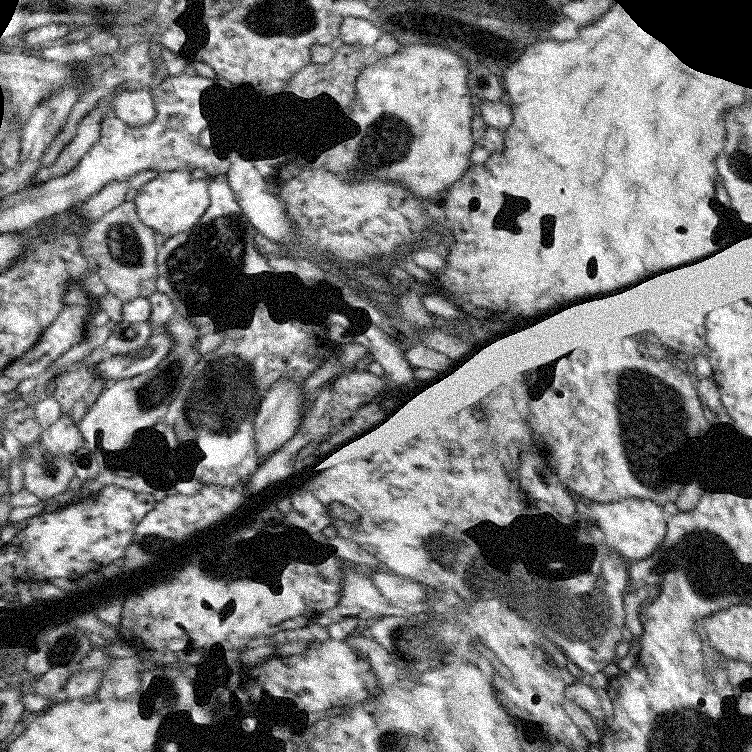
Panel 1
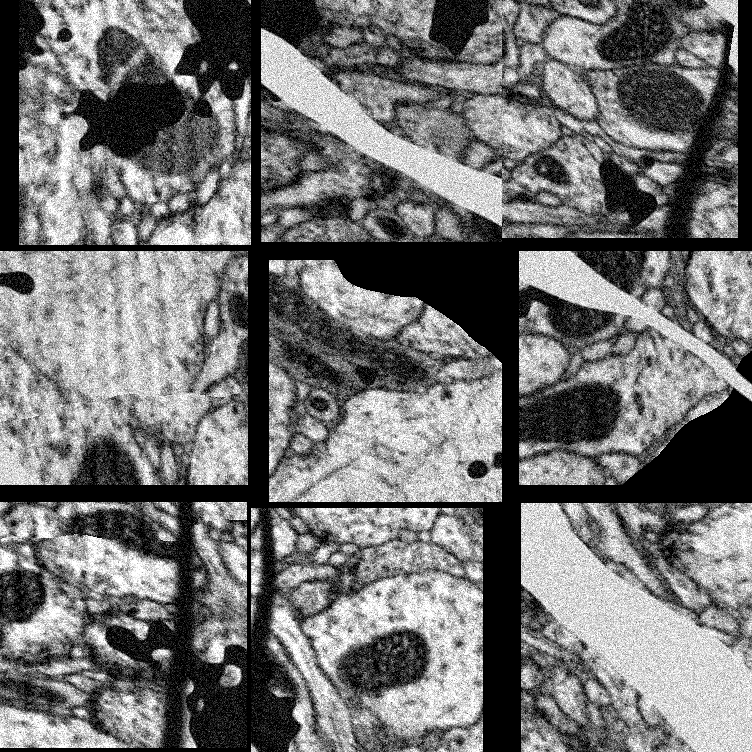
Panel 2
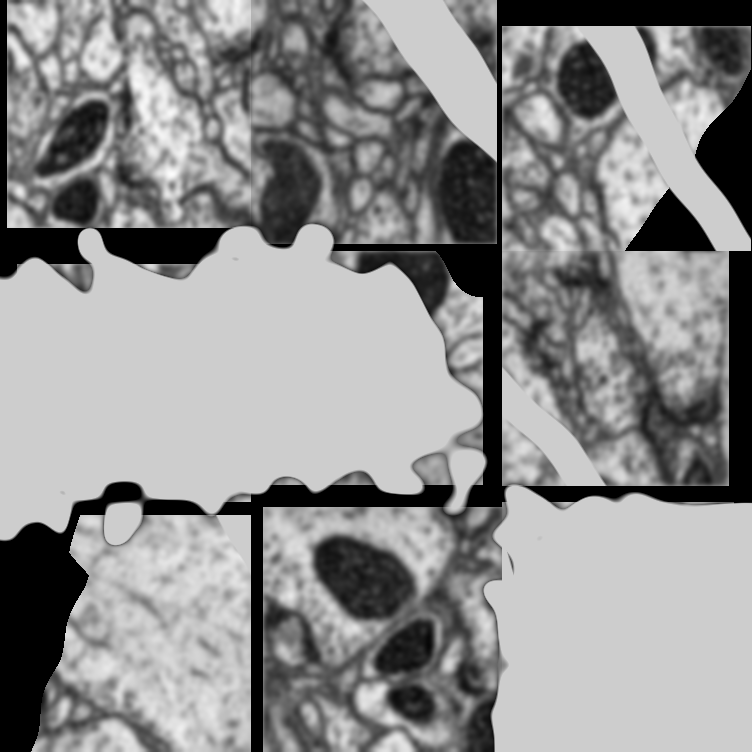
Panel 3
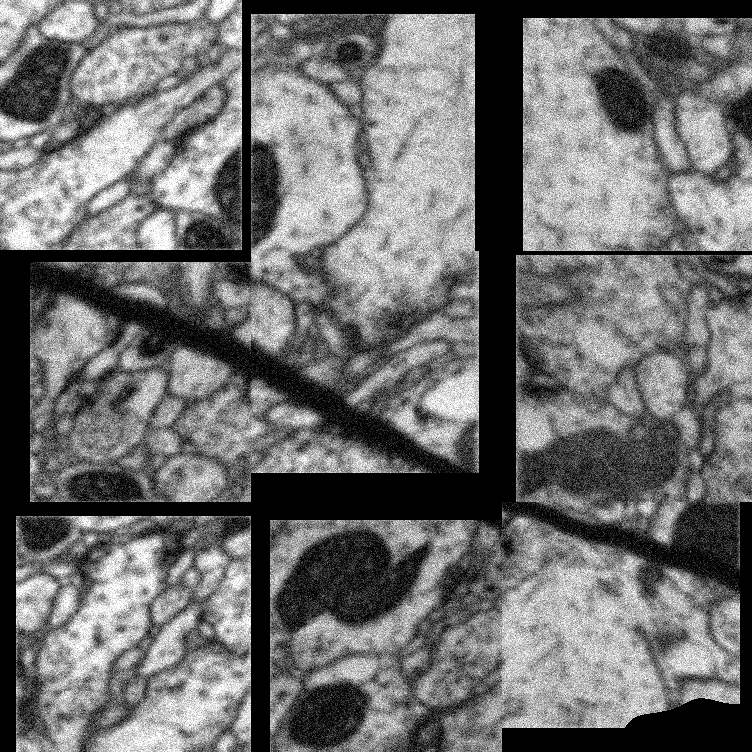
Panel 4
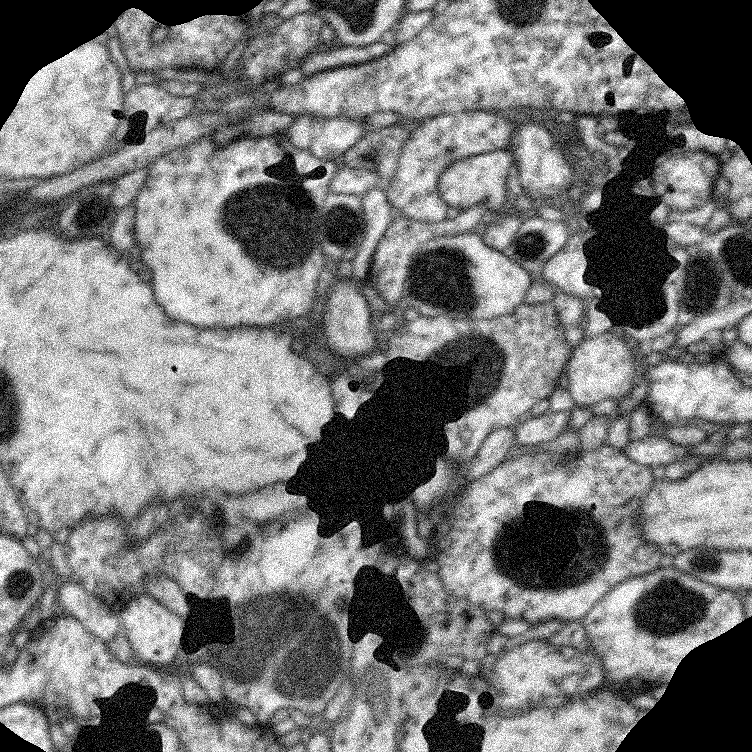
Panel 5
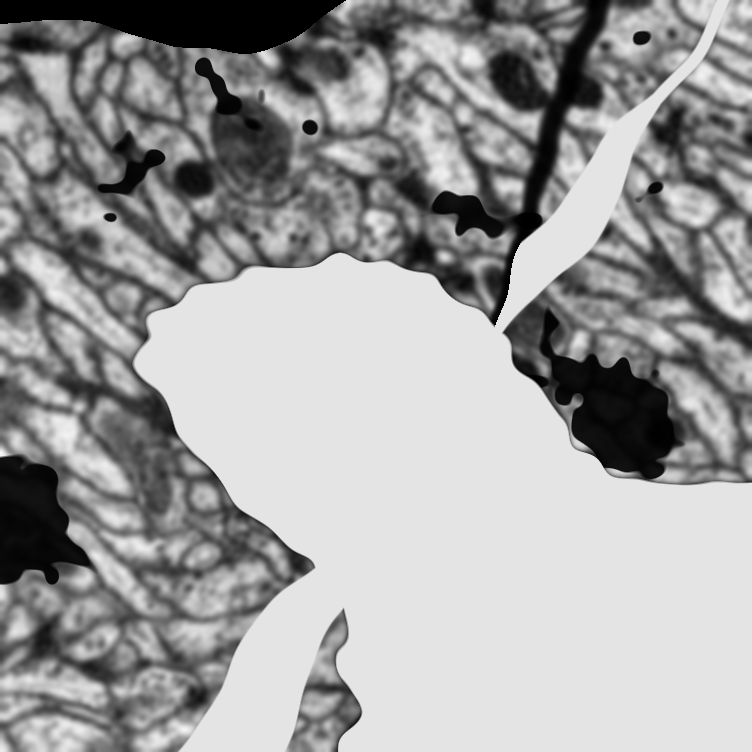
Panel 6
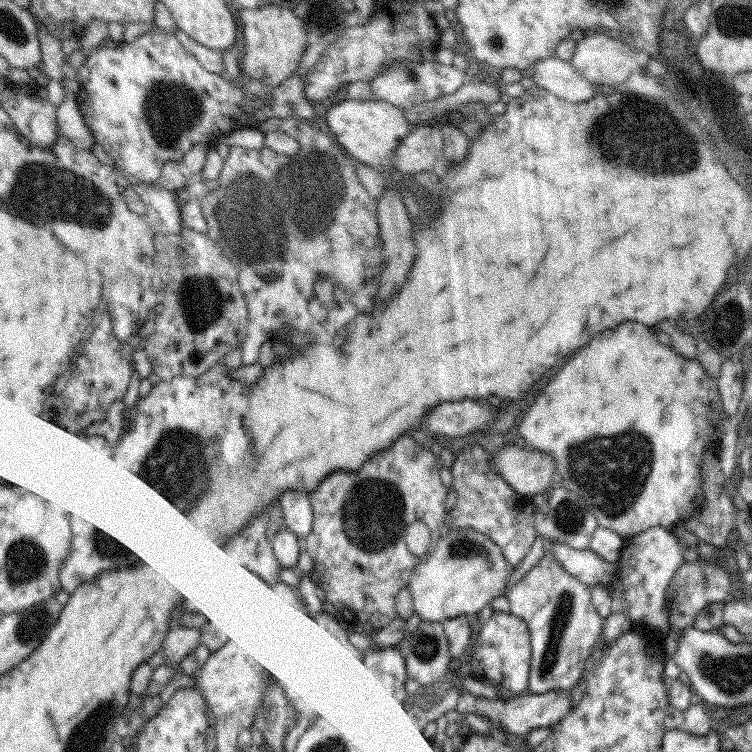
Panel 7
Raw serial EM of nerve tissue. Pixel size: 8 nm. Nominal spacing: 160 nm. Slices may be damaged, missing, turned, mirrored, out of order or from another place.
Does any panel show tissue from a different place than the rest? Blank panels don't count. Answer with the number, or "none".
6

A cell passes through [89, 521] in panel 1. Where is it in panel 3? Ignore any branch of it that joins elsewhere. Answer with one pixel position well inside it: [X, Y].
[148, 113]

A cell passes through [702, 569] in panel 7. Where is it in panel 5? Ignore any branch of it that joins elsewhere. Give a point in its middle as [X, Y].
[327, 58]

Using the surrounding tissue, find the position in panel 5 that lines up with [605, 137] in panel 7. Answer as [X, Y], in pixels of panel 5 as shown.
[27, 431]

